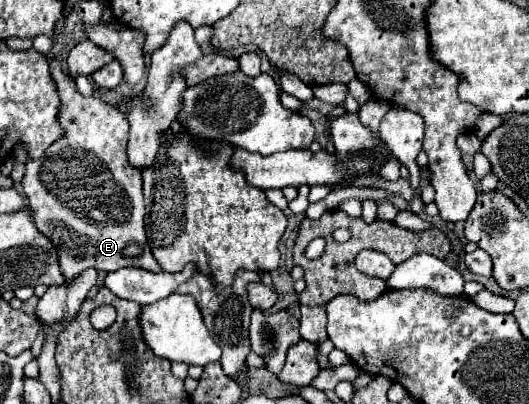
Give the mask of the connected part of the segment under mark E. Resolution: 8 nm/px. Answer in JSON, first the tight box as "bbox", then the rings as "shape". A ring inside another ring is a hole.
{"bbox":[23,58,163,281],"shape":[[[62,58],[50,64],[50,73],[59,83],[59,97],[63,111],[59,115],[67,135],[55,141],[41,159],[29,159],[23,189],[29,199],[29,211],[33,213],[35,227],[55,245],[59,253],[59,269],[65,281],[77,279],[85,269],[117,271],[123,267],[141,267],[147,271],[163,271],[155,261],[151,247],[145,237],[145,201],[143,201],[143,179],[141,173],[127,161],[127,139],[129,123],[127,117],[113,105],[97,97],[83,97],[75,81],[63,73]]]}

